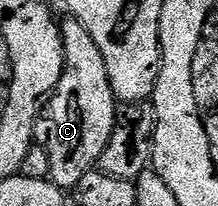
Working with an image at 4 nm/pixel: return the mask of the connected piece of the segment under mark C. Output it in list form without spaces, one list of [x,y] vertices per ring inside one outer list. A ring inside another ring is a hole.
[[[67,17],[64,20],[61,23],[63,72],[55,90],[51,92],[38,112],[35,120],[34,142],[41,149],[45,149],[45,154],[49,157],[51,182],[64,189],[73,189],[79,184],[81,177],[85,177],[85,173],[98,164],[101,153],[105,153],[105,145],[109,145],[109,137],[115,128],[117,100],[109,85],[109,73],[105,73],[105,57],[101,57],[101,49],[97,49],[93,37],[85,33],[85,25],[81,25],[79,19]]]

